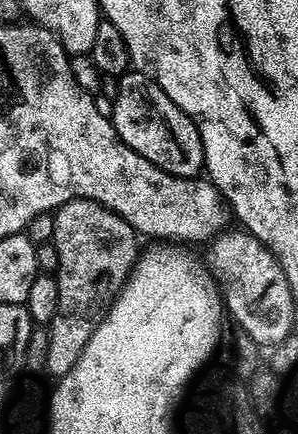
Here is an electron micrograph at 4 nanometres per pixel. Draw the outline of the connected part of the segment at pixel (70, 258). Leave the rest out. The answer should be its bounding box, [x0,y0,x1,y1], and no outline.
[46,198,141,376]

